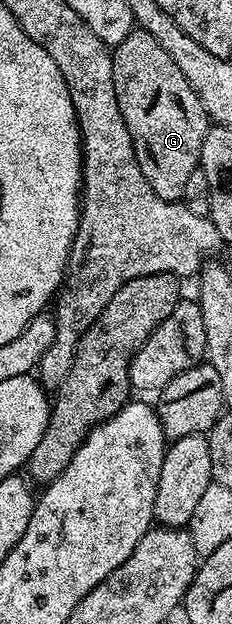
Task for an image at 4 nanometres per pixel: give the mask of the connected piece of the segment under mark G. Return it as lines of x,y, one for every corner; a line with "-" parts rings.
141,27
132,28
121,43
114,45
111,61
113,90
117,90
117,106
121,106
121,118
125,118
125,126
129,126
133,150
137,154
137,166
141,166
141,174
145,174
145,182
153,186
153,194
157,194
157,198
182,201
185,181
189,174
193,174
193,170
199,167
201,142
209,127
207,112
201,98
197,98
197,90
189,86
189,78
181,74
177,62
169,58
169,54
157,43
157,38
153,38
153,34

